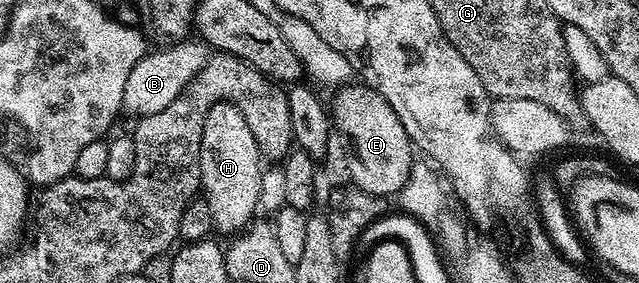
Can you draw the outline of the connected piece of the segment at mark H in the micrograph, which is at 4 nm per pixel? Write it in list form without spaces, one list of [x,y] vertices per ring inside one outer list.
[[[232,103],[212,105],[208,117],[204,117],[200,137],[200,191],[212,215],[215,232],[241,232],[255,218],[263,170],[256,137],[252,137],[252,129],[248,129],[240,109]]]

